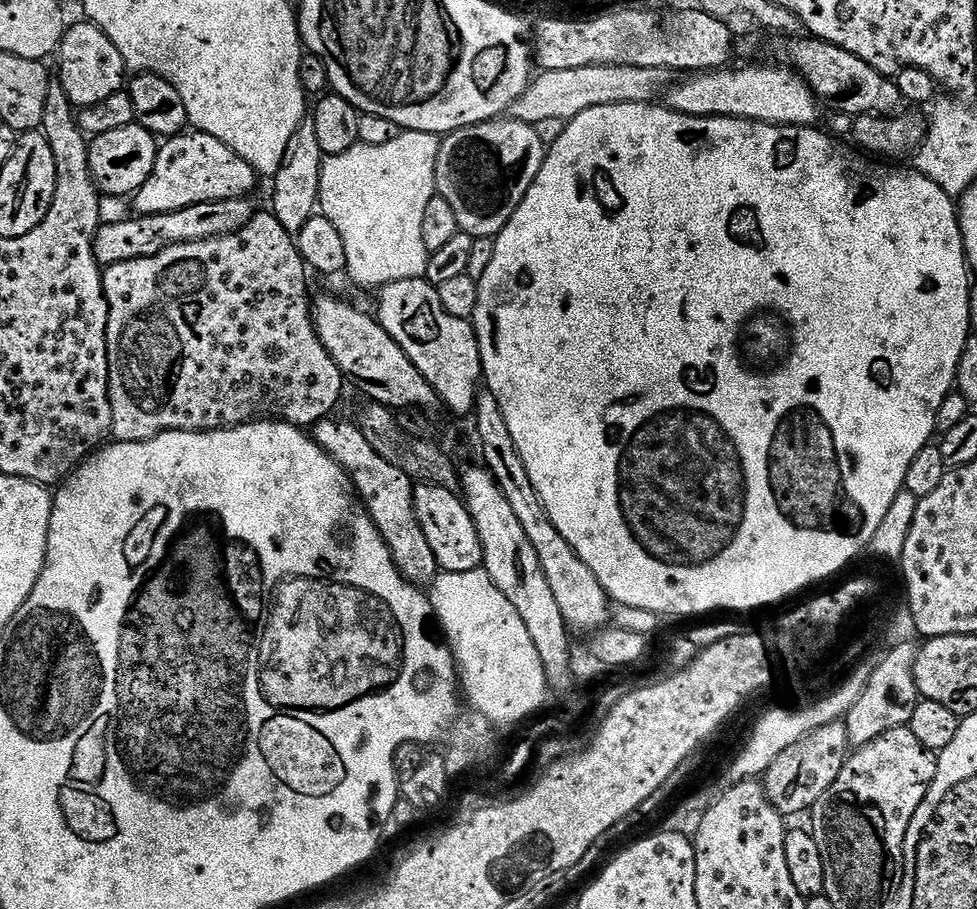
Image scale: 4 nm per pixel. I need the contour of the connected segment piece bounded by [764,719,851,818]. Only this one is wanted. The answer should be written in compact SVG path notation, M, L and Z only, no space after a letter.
M837 719L815 730L796 746L789 748L783 754L783 764L768 770L764 785L768 790L768 797L772 804L786 818L804 810L813 809L823 795L831 791L834 782L838 780L841 770L850 755L851 742L848 726L843 719Z

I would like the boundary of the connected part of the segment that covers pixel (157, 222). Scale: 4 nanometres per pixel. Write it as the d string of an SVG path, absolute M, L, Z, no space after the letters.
M247 195L232 196L228 200L210 200L207 204L189 204L187 208L167 210L161 216L140 216L137 220L128 220L118 225L114 232L108 226L103 227L94 244L95 256L102 264L124 263L127 260L156 256L171 244L233 235L241 232L252 221L252 217L257 215L258 208L248 199Z

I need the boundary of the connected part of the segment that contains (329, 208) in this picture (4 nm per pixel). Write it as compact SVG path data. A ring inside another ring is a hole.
M420 130L415 132L408 132L405 136L398 136L388 142L382 144L364 144L365 142L358 142L354 147L342 155L338 155L333 159L337 172L342 175L338 177L328 188L325 187L321 193L320 212L321 215L330 220L332 224L341 232L342 242L345 243L346 250L346 268L345 275L356 284L366 286L372 284L375 280L379 282L387 282L389 280L402 280L405 278L420 278L428 271L428 262L430 253L426 242L422 238L422 218L426 218L426 210L430 206L430 202L437 195L436 190L436 157L430 151L424 152L434 142L431 135L425 134Z

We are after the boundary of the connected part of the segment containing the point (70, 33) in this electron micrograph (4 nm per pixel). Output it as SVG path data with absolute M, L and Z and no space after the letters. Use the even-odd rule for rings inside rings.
M83 22L67 29L64 40L58 49L60 56L60 80L62 91L68 100L80 110L99 106L112 96L123 93L126 88L126 61L123 52L106 35L99 24Z

